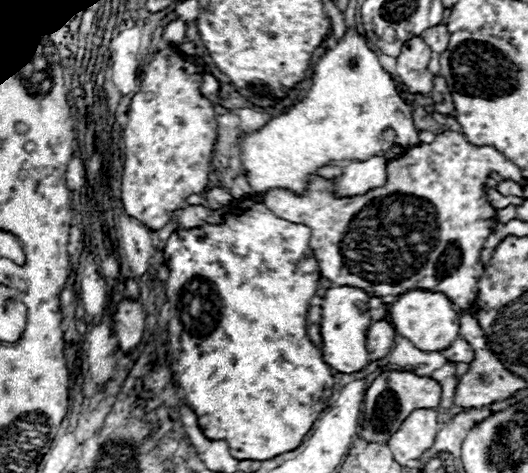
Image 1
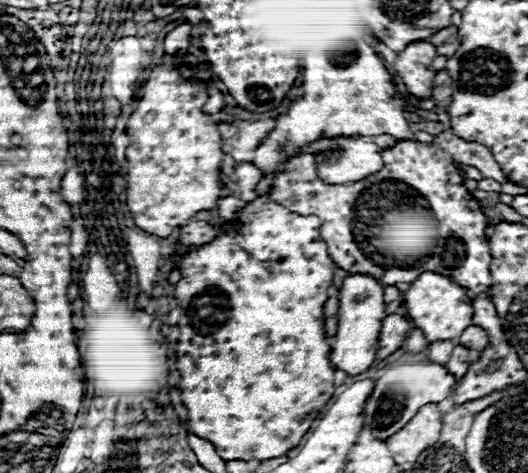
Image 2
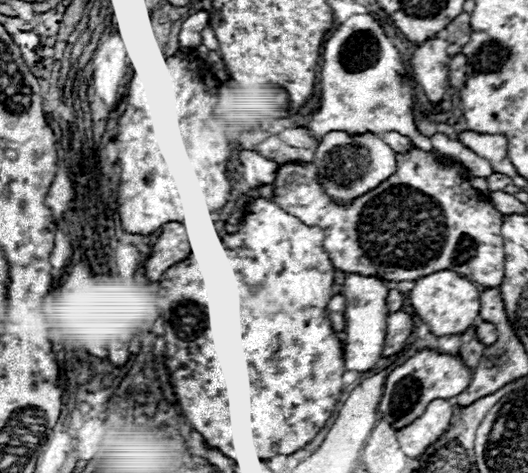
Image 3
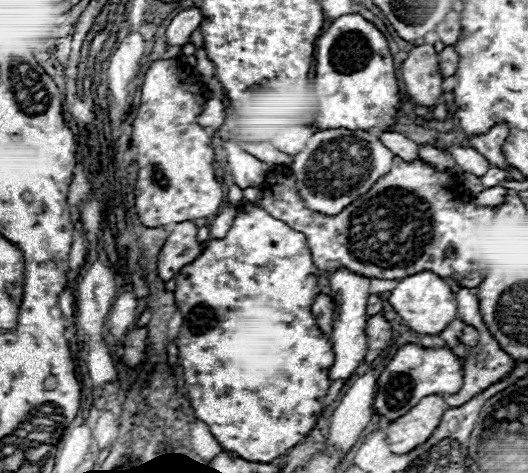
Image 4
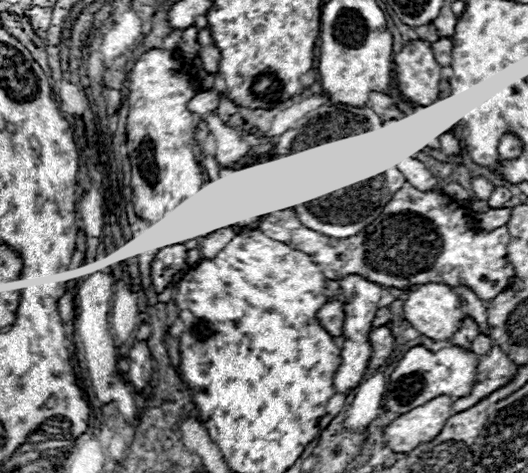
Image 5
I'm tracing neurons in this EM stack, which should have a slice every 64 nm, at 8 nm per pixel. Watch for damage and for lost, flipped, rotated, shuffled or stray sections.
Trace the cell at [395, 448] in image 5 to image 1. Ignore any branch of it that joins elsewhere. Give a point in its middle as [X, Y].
[419, 431]

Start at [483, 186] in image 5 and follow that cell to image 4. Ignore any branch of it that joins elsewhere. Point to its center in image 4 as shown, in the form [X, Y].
[469, 161]

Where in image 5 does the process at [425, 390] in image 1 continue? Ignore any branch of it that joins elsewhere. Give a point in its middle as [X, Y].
[448, 373]

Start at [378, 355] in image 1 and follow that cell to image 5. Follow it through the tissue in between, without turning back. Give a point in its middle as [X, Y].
[383, 342]

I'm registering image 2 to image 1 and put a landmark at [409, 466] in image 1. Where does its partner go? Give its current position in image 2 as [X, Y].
[410, 471]

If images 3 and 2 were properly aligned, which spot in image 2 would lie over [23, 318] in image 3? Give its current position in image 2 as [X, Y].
[47, 307]

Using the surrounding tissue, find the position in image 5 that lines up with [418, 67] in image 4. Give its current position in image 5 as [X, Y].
[413, 58]

